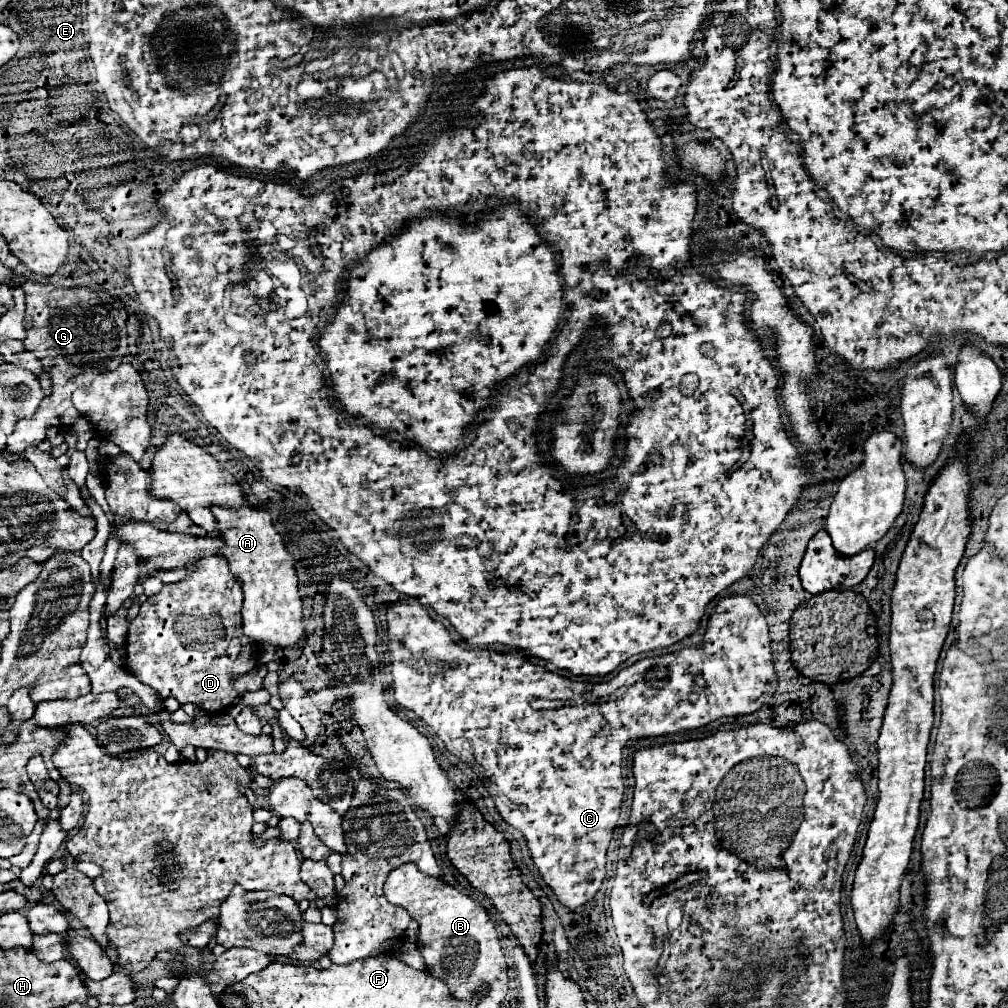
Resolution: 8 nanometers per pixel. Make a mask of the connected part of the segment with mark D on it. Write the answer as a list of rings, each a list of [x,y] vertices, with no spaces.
[[[201,553],[197,557],[197,571],[193,571],[193,575],[187,575],[177,583],[165,585],[157,595],[149,597],[141,605],[139,615],[129,623],[125,659],[127,671],[135,675],[141,683],[153,687],[161,695],[161,699],[175,697],[179,703],[201,705],[205,713],[223,713],[237,697],[237,691],[231,687],[231,677],[243,675],[259,665],[259,651],[249,639],[245,639],[245,643],[241,645],[241,653],[237,659],[229,659],[225,655],[227,643],[233,637],[245,637],[241,633],[241,605],[243,593],[237,579],[229,571],[227,559],[223,555]]]

